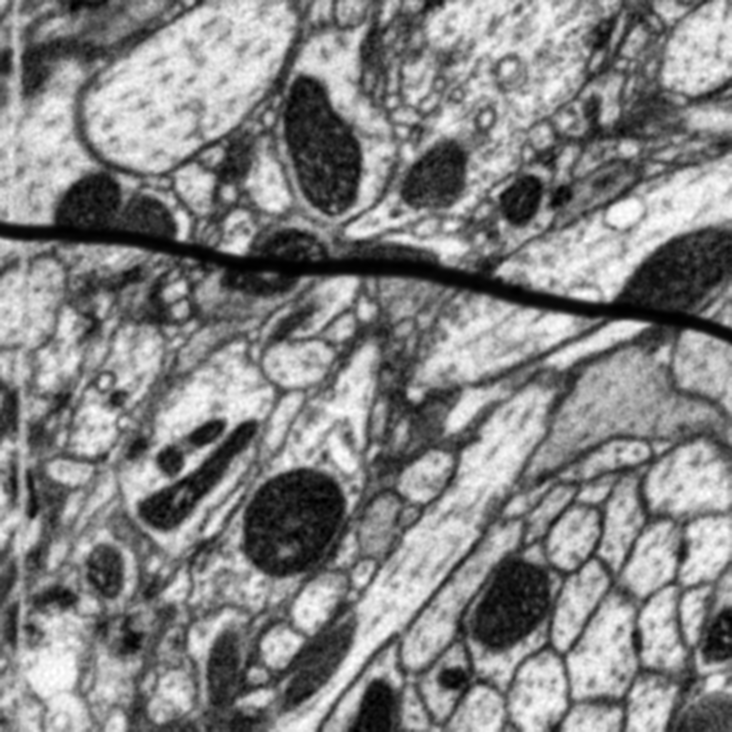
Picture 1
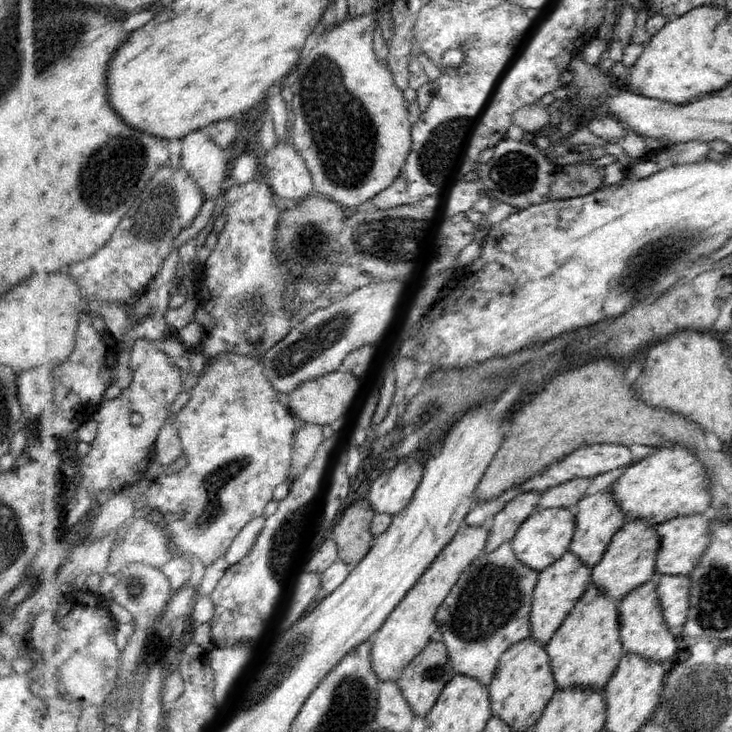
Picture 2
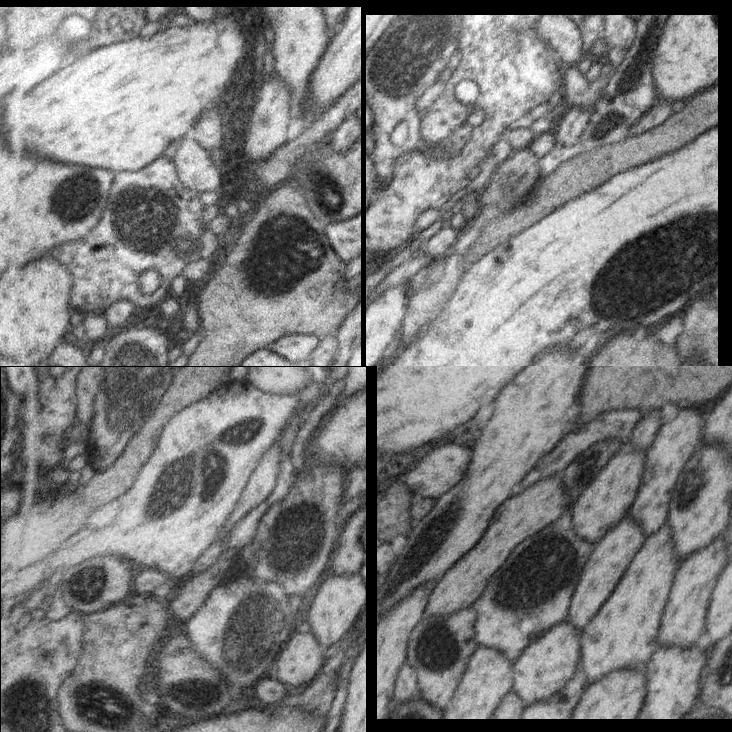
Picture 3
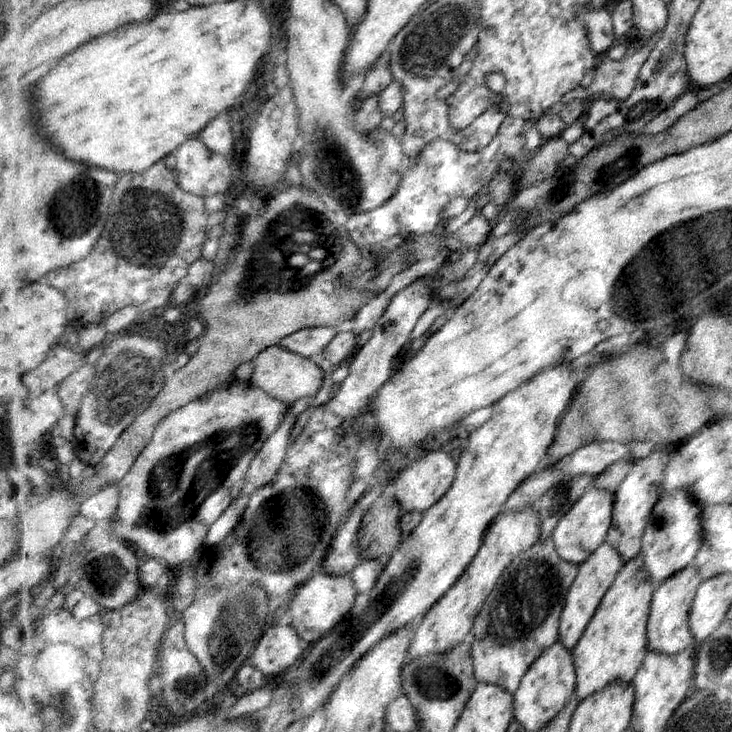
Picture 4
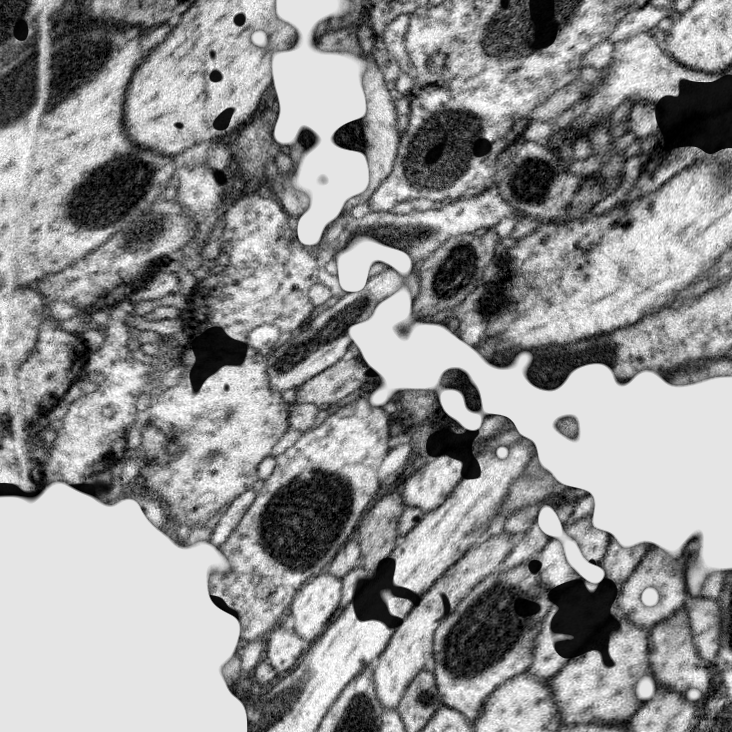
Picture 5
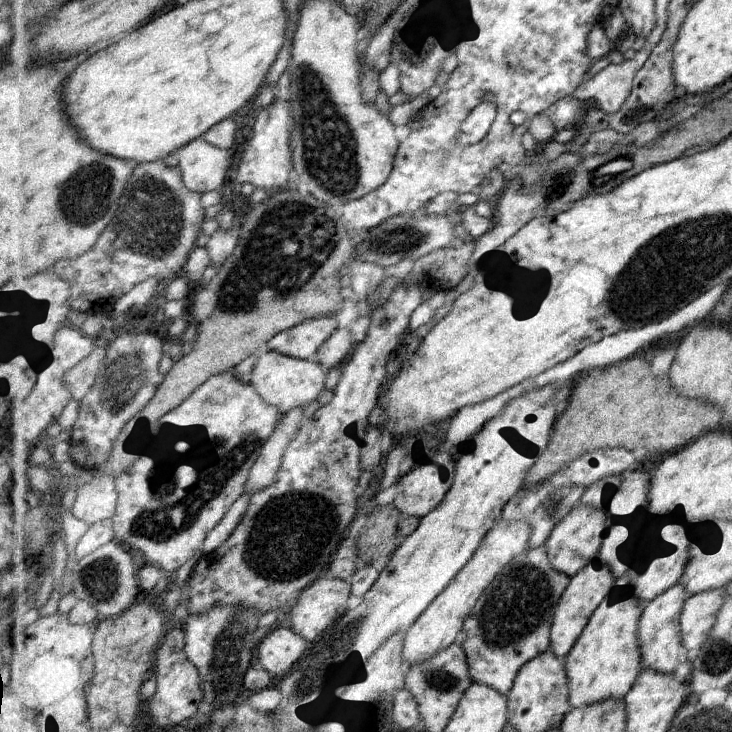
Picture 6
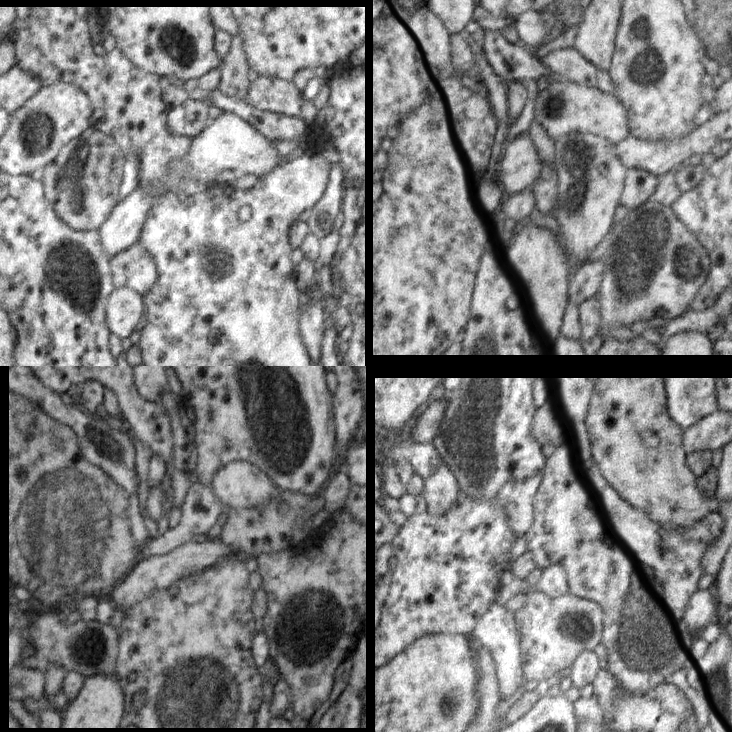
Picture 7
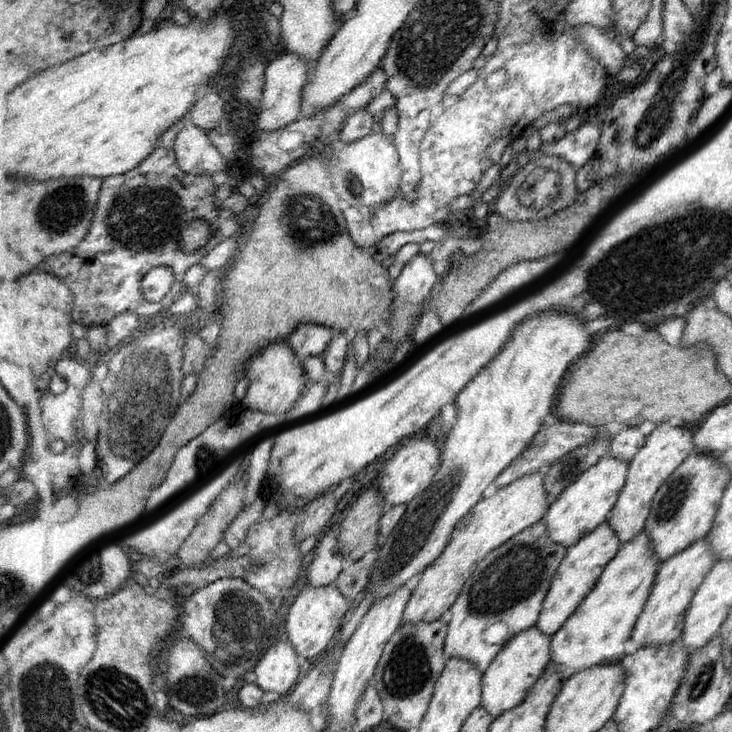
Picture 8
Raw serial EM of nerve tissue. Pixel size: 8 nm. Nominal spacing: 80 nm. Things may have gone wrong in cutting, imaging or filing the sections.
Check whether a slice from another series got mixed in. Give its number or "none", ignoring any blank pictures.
7

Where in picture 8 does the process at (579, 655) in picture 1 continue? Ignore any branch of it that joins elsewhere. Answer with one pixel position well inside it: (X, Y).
(601, 632)

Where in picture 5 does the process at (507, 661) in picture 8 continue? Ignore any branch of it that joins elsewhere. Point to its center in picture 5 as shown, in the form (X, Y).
(515, 730)

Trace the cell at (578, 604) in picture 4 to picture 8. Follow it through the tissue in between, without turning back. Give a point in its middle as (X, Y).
(583, 567)

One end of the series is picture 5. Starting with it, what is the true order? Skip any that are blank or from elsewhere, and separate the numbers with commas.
5, 2, 1, 6, 4, 3, 8

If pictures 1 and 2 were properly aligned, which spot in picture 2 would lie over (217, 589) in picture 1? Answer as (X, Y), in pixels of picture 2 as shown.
(242, 609)

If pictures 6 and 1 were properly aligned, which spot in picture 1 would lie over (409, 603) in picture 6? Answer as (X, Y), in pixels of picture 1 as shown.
(411, 594)

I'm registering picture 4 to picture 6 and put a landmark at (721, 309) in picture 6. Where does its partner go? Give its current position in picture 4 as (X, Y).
(726, 308)

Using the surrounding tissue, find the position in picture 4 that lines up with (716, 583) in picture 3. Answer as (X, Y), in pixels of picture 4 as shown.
(702, 590)

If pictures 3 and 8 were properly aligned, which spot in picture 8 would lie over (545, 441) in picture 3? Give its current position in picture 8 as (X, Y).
(519, 447)

